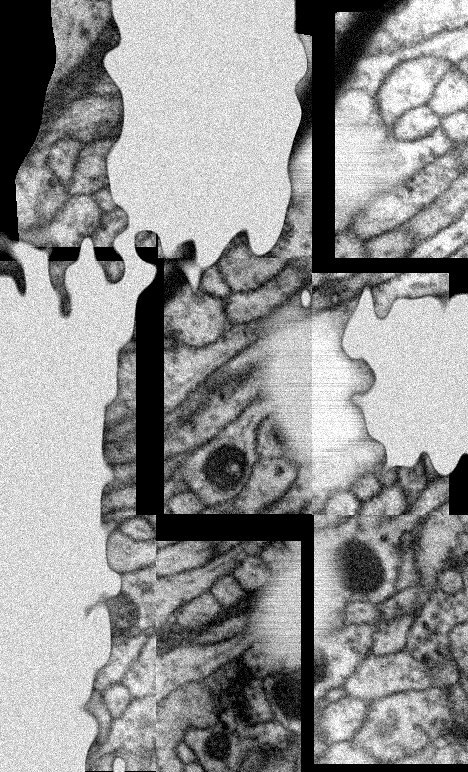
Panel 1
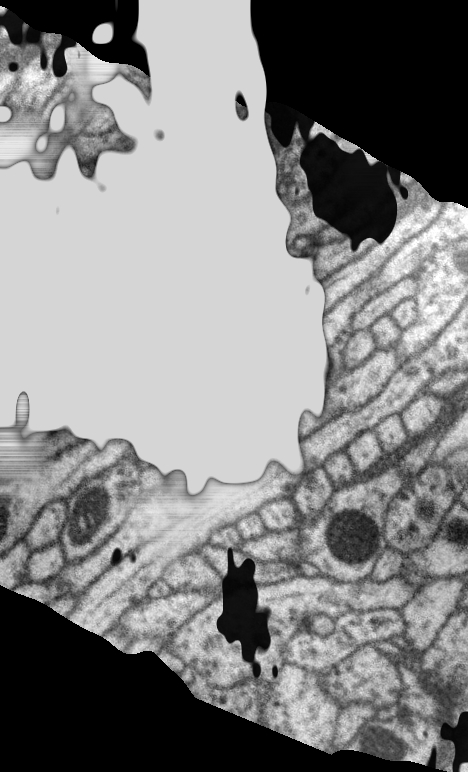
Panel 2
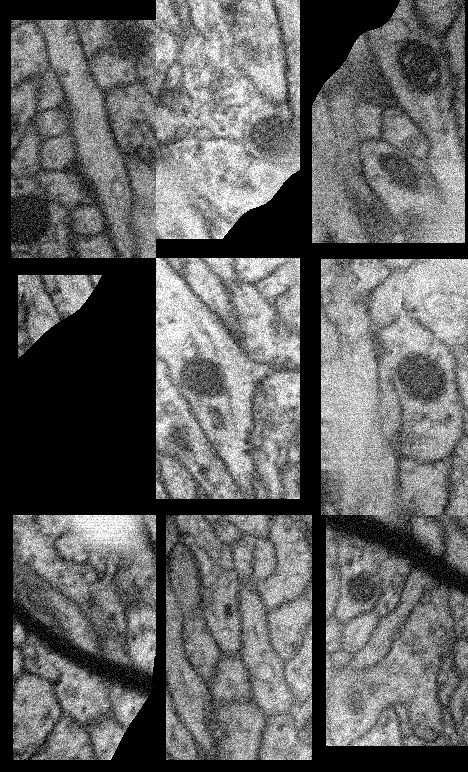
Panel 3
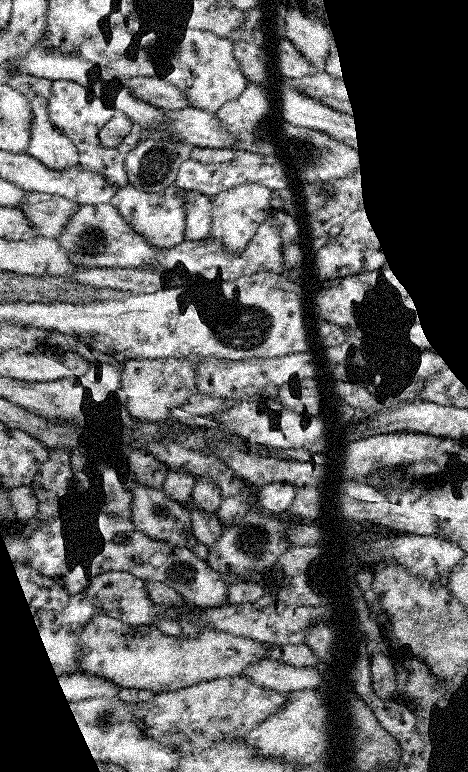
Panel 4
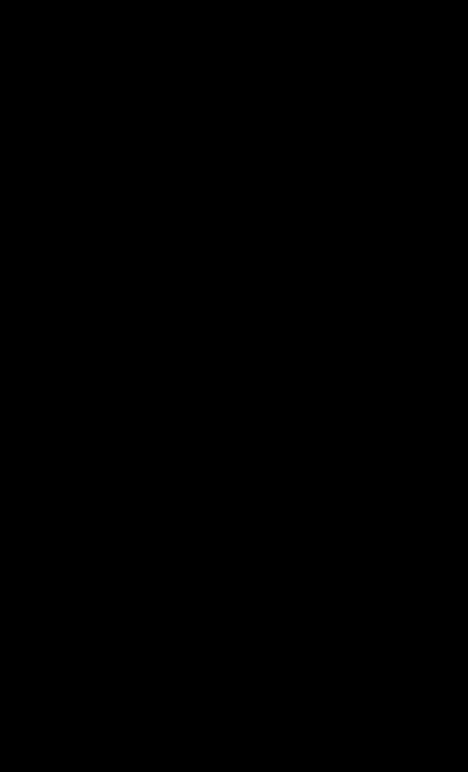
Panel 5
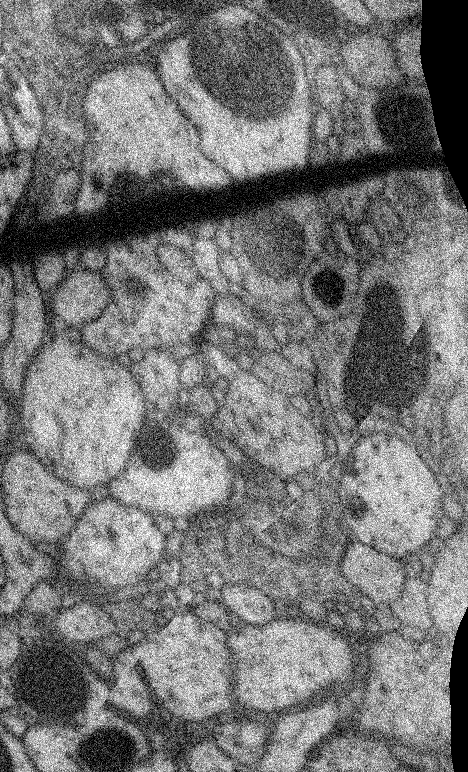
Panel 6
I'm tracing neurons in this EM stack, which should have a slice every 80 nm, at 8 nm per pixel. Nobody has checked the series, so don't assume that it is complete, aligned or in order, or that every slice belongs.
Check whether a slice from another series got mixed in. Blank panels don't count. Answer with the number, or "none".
6

